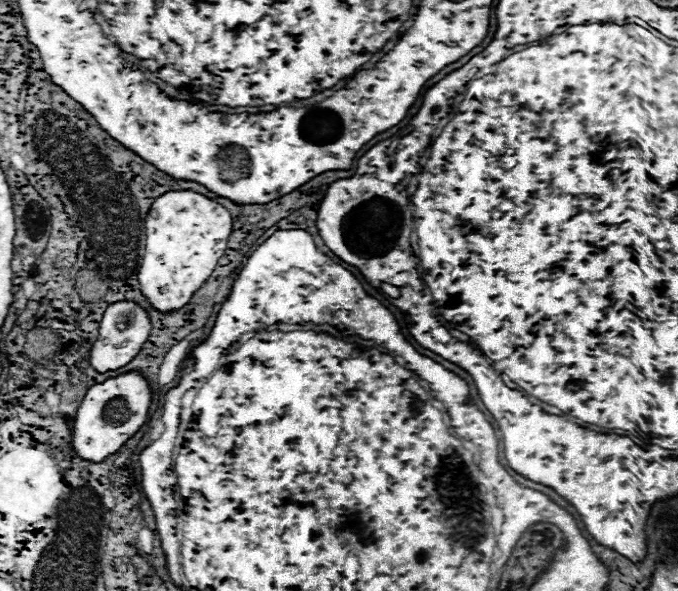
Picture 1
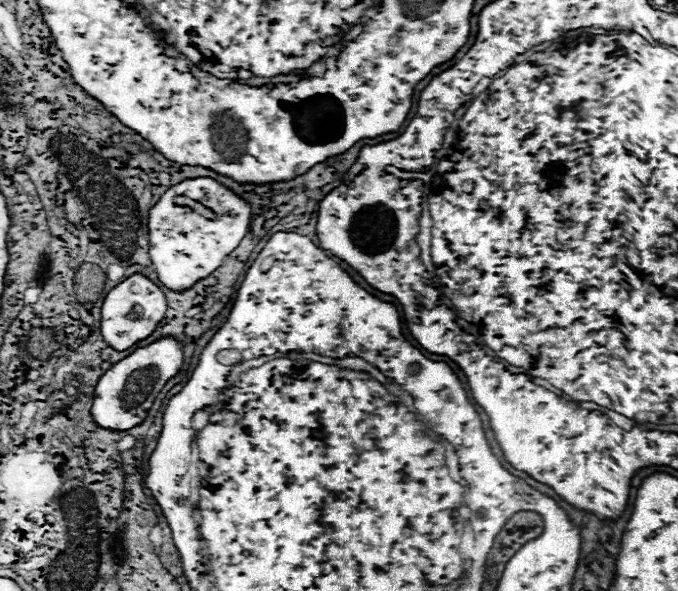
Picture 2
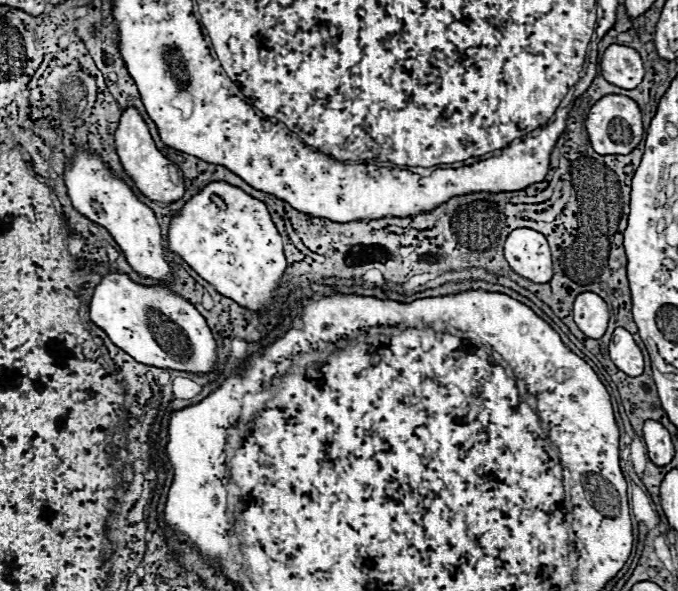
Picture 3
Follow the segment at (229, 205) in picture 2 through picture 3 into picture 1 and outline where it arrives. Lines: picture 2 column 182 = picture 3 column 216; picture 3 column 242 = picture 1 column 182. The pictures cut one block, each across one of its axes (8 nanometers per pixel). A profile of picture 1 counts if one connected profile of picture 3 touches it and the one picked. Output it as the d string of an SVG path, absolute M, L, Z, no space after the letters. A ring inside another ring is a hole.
M182 190L156 198L146 216L146 252L138 272L140 292L150 306L158 312L172 312L186 306L216 268L230 232L230 212L202 194Z

